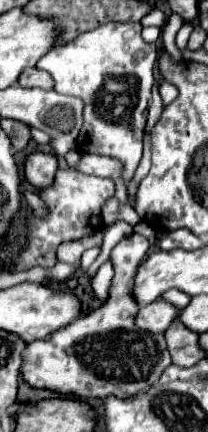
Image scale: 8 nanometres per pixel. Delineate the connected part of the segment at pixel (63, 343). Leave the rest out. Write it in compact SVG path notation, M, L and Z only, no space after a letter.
M141 234L123 238L111 252L115 278L109 300L95 312L81 316L73 324L49 334L43 340L27 344L23 350L23 364L19 376L33 388L47 388L59 394L77 394L103 398L115 394L119 398L135 396L159 380L163 370L171 364L163 334L151 334L135 328L135 314L139 306L131 296L131 280L135 268L145 260L149 242Z

